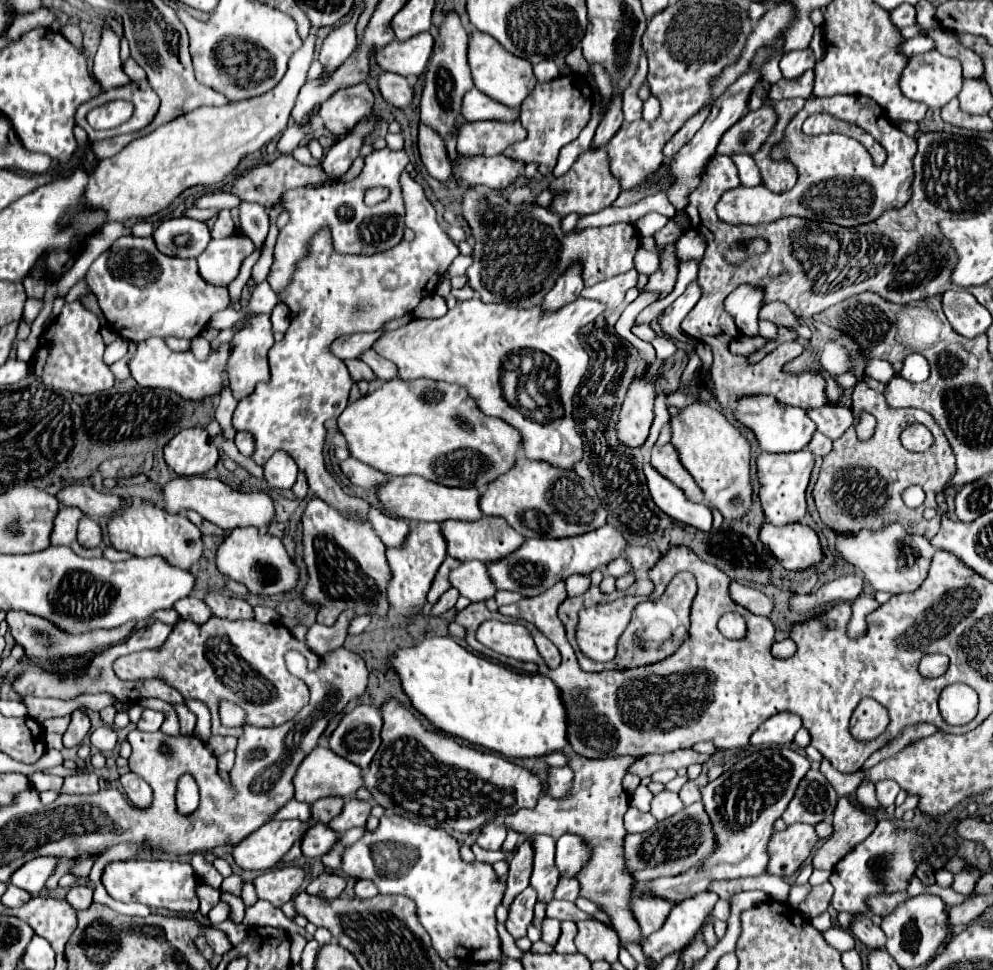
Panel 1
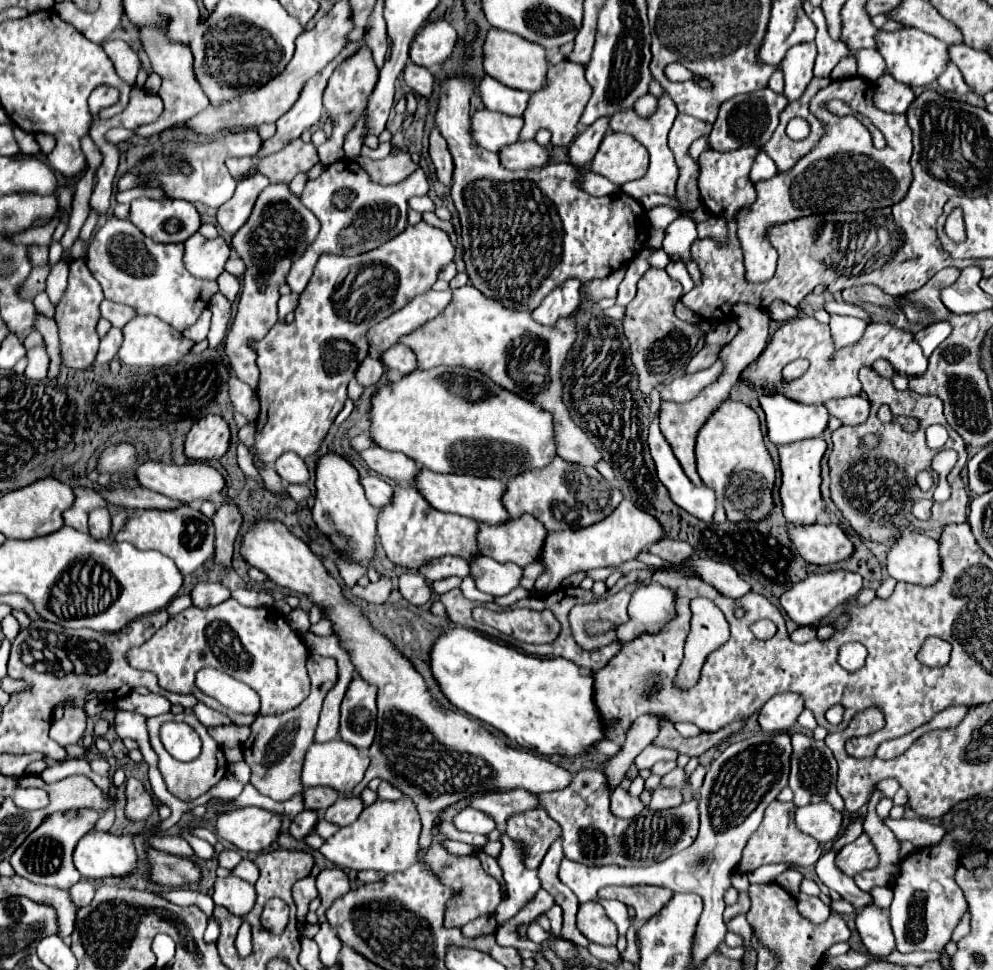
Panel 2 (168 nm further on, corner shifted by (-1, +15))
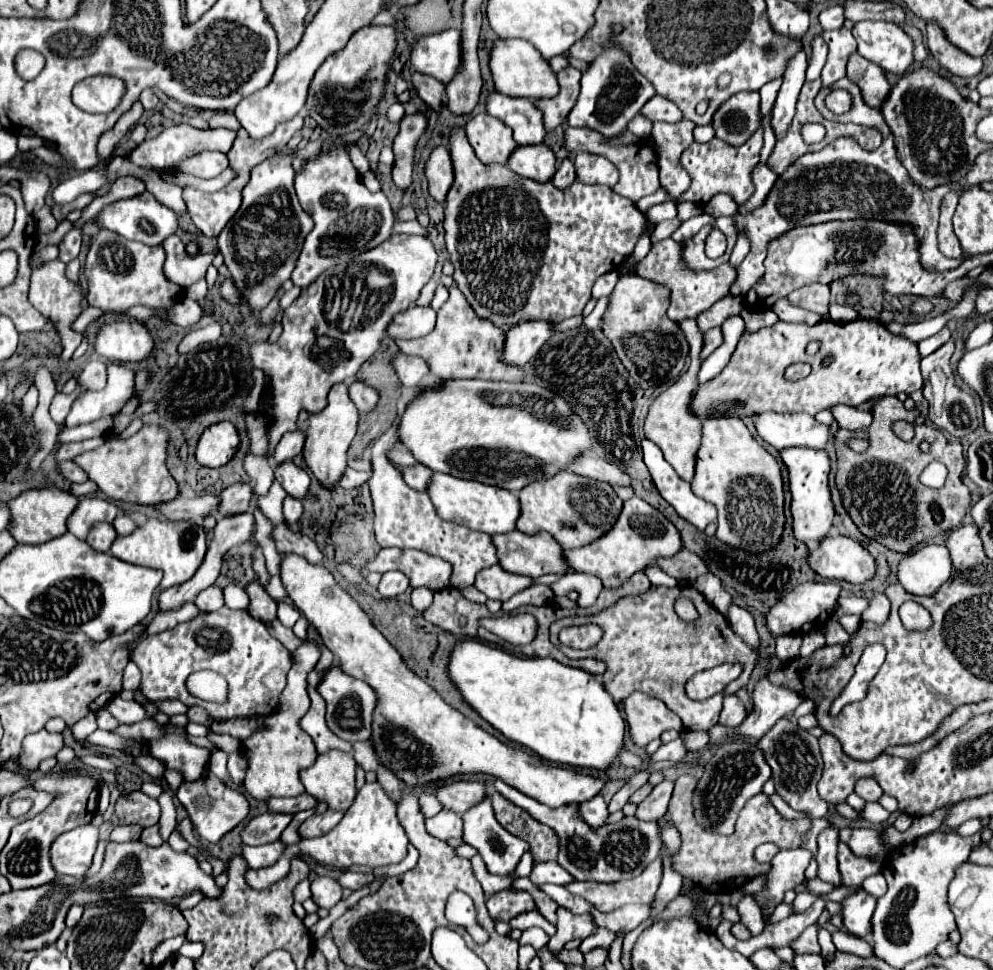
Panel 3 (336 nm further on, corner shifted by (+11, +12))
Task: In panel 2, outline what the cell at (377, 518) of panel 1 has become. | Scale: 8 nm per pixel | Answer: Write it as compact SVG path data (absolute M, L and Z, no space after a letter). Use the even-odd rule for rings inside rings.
M369 474L365 478L361 478L361 484L365 488L365 494L369 498L369 502L377 508L385 508L385 504L389 504L391 496L393 496L393 488L379 476Z

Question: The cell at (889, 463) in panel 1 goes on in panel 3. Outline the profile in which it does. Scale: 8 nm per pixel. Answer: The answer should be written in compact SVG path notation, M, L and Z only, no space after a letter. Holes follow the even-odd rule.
M897 397L877 399L873 405L873 417L873 425L865 431L839 431L835 435L839 461L837 487L843 493L845 509L849 511L851 519L863 535L885 545L887 549L909 553L925 545L929 539L959 527L963 517L971 509L969 489L961 481L961 475L967 465L963 445L955 437L945 435L933 425L915 425L915 437L911 441L901 441L893 433L893 423L901 419L909 423L915 421L917 411L905 411L903 403ZM849 439L867 439L869 447L863 453L855 453L847 447ZM923 439L931 443L929 453L919 451L919 443ZM933 461L941 461L949 469L947 485L943 485L941 489L925 487L919 481L923 469ZM933 507L937 507L937 511L941 513L941 523L935 523L931 513Z

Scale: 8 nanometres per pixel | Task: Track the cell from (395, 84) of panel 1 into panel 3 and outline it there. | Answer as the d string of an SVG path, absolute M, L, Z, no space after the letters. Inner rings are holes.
M413 73L411 77L413 87L417 91L417 95L435 111L441 111L443 107L443 99L445 99L445 85L439 83L437 79L423 75L423 73Z

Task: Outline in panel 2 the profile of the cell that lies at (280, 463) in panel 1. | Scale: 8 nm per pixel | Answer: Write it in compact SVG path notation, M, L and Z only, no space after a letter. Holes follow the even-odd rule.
M285 452L283 456L279 456L279 460L275 460L275 472L281 476L281 480L285 484L291 484L291 482L297 484L297 482L309 480L305 462L299 456L295 456L293 452Z

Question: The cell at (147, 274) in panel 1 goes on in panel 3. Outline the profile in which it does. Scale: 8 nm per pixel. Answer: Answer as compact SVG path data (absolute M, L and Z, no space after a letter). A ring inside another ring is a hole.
M101 229L89 247L85 263L85 273L89 279L89 305L103 311L125 311L135 305L145 305L153 309L171 307L179 299L183 289L165 279L163 263L165 251L161 245L149 247Z

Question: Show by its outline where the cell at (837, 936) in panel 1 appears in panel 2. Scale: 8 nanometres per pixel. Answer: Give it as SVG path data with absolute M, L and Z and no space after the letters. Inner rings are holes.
M799 892L797 894L797 902L799 902L799 912L807 918L807 920L811 920L811 922L815 922L815 924L821 924L821 922L825 922L829 916L831 916L831 908L827 906L827 904L823 904L819 898L815 898L815 896L807 896L807 894L803 894L803 892Z

